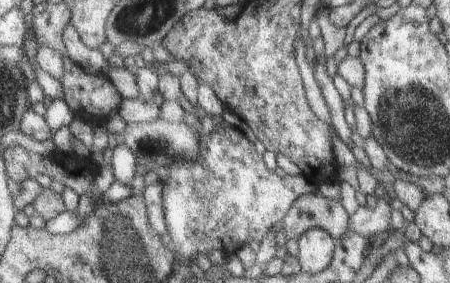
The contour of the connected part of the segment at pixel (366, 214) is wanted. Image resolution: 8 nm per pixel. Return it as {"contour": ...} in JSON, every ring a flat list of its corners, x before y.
{"contour":[[377,198,373,207,361,207,348,217,346,231,349,234,362,234,370,239,383,236,389,227,391,208,384,198]]}

